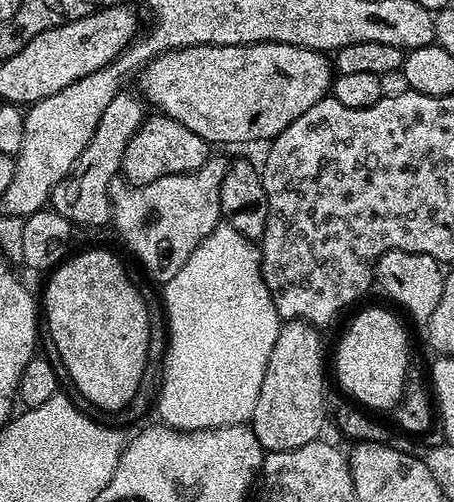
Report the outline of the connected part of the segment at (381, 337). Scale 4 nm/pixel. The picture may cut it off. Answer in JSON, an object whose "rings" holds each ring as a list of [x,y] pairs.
{"rings":[[[374,306],[371,310],[360,311],[338,342],[338,382],[355,398],[355,403],[363,402],[358,404],[371,406],[366,407],[371,411],[389,411],[397,406],[411,373],[410,338],[406,335],[406,326],[393,314],[395,311],[390,310]]]}

